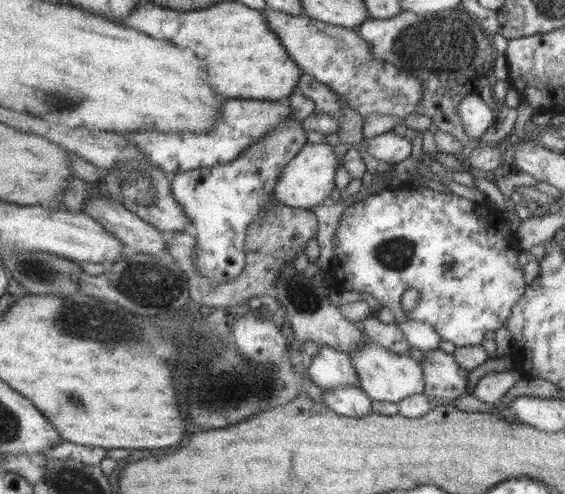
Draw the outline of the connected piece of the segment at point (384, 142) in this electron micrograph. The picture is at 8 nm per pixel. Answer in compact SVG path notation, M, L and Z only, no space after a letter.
M393 131L384 132L364 140L366 142L365 150L374 159L379 159L389 164L402 161L402 159L410 155L411 144L408 139L396 136Z

